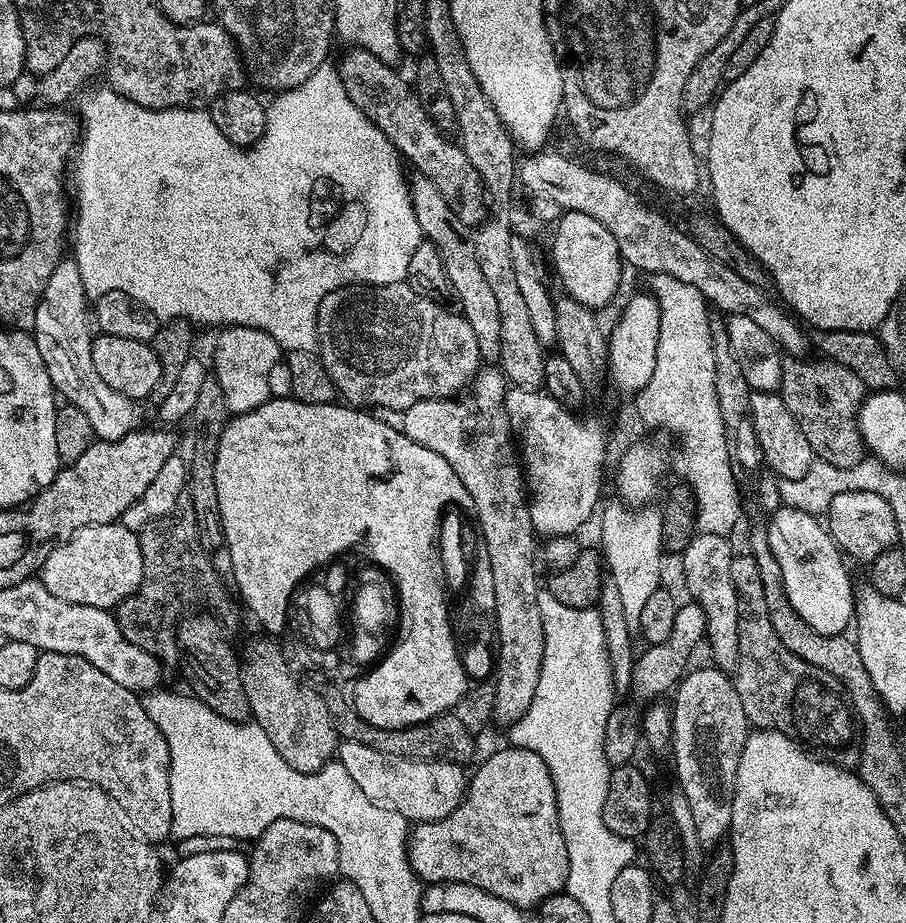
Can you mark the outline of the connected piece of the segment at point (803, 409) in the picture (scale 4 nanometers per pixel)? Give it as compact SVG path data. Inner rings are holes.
M788 358L782 366L779 394L786 410L794 414L794 422L802 426L806 442L810 442L813 457L834 466L854 467L865 459L866 447L859 430L859 410L866 397L862 378L854 370L827 358Z

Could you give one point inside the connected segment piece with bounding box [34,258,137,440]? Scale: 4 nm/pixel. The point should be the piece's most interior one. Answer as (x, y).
(61, 332)

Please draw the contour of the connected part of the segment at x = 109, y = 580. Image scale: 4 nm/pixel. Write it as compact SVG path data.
M119 522L95 524L78 530L67 542L57 544L38 573L43 585L56 598L109 610L134 595L143 577L139 535Z

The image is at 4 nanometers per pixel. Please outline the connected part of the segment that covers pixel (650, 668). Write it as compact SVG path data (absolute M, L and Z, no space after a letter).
M693 600L681 603L674 616L674 631L666 642L647 645L636 657L634 670L631 674L631 686L629 695L633 700L642 704L641 706L653 703L659 696L664 696L668 691L673 691L677 684L684 678L690 663L688 664L694 647L703 643L706 638L706 616L705 611Z

